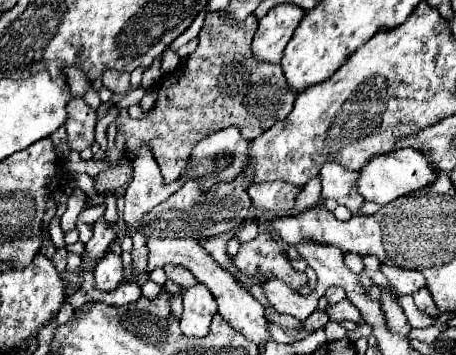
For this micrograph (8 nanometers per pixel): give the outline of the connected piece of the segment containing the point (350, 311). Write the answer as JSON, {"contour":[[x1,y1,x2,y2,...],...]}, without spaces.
{"contour":[[347,299,342,300,334,305,327,306,327,313,329,319,332,321,353,321,356,322,361,319,361,314,355,306,353,306]]}

